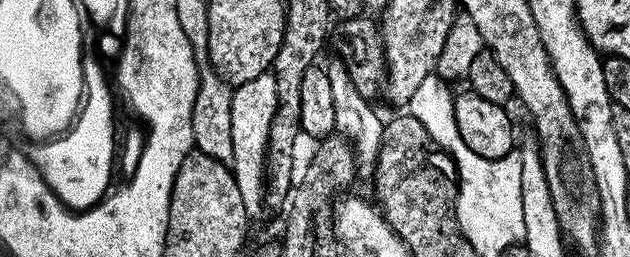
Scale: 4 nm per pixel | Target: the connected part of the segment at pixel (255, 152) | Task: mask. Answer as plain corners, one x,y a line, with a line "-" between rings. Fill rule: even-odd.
271,71
250,79
250,83
235,86
232,94
232,114
230,115
230,133
234,143
234,155
231,169
236,174
238,191
252,195
265,188
266,158
268,155
268,136
270,125
278,107
278,91
274,89
274,75

